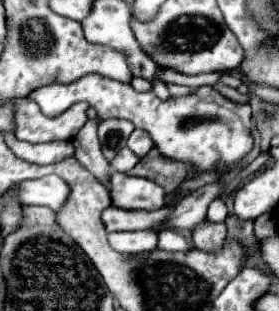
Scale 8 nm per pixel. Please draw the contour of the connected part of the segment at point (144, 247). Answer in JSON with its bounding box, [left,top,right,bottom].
[109,231,157,255]

